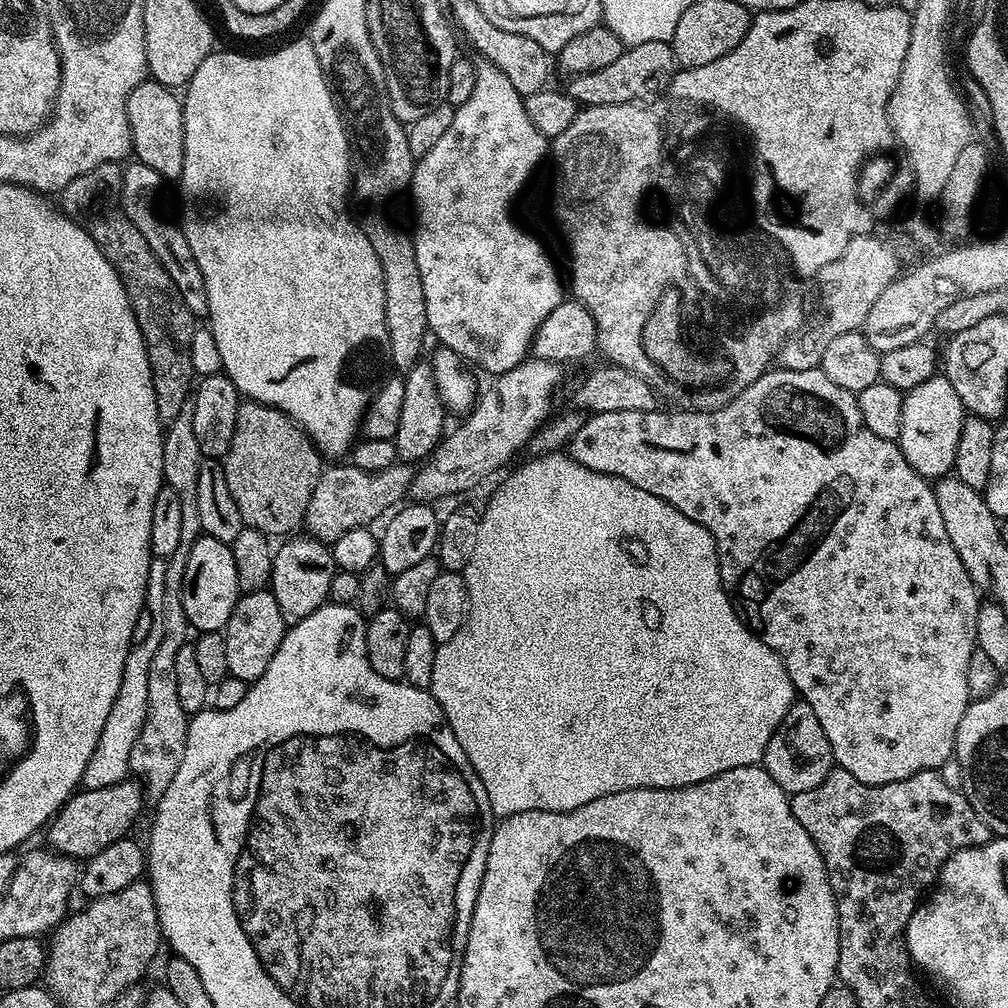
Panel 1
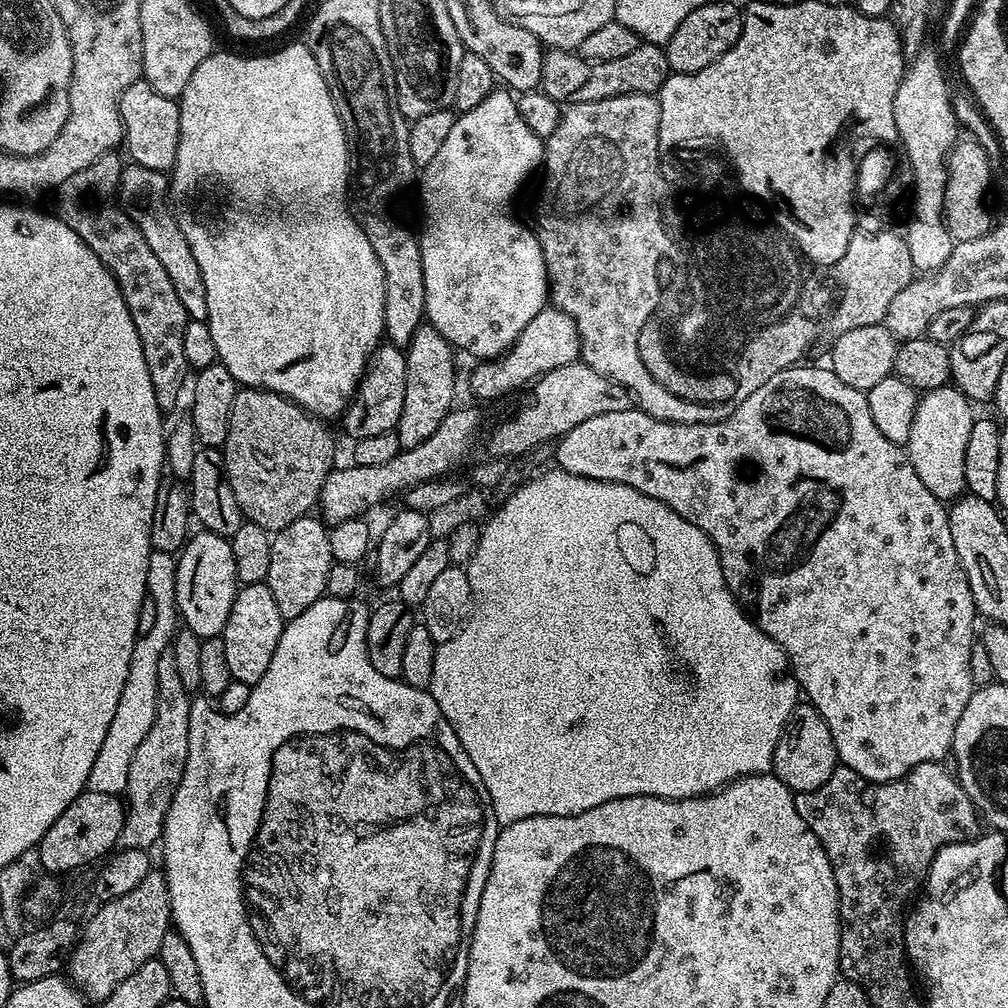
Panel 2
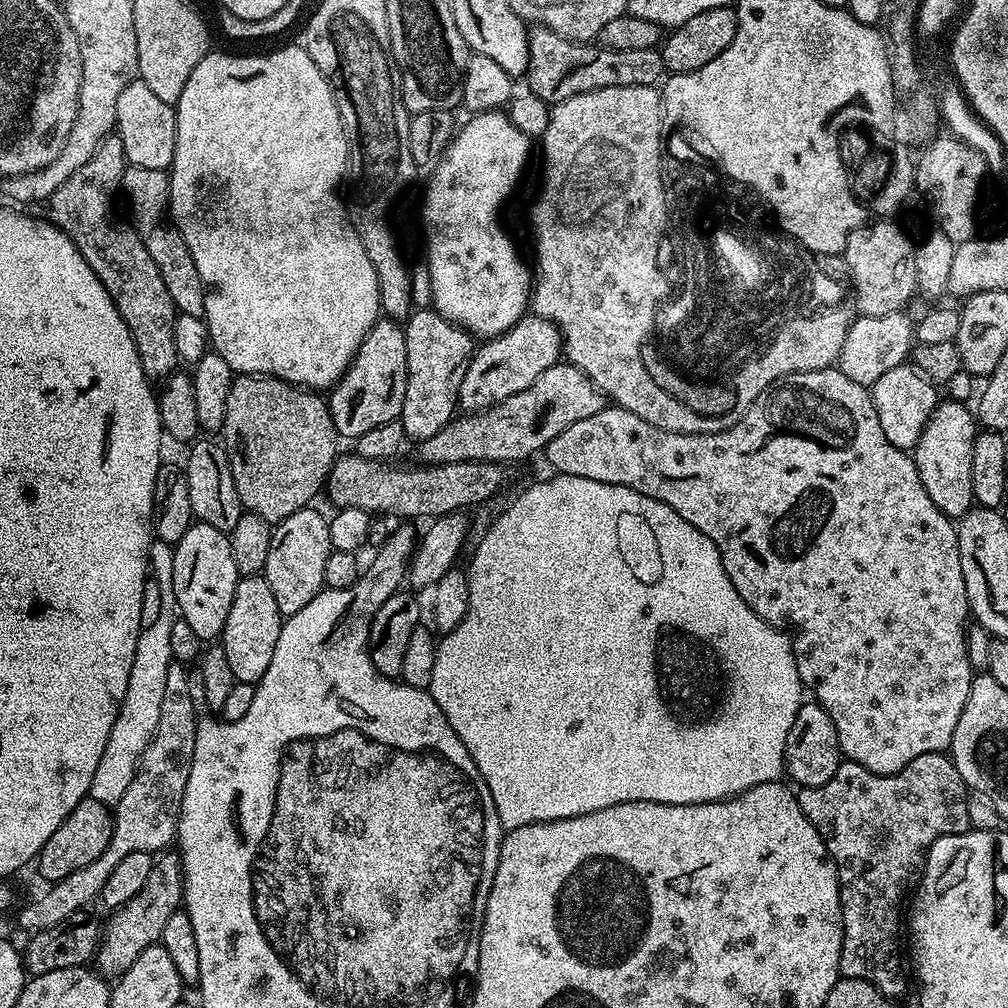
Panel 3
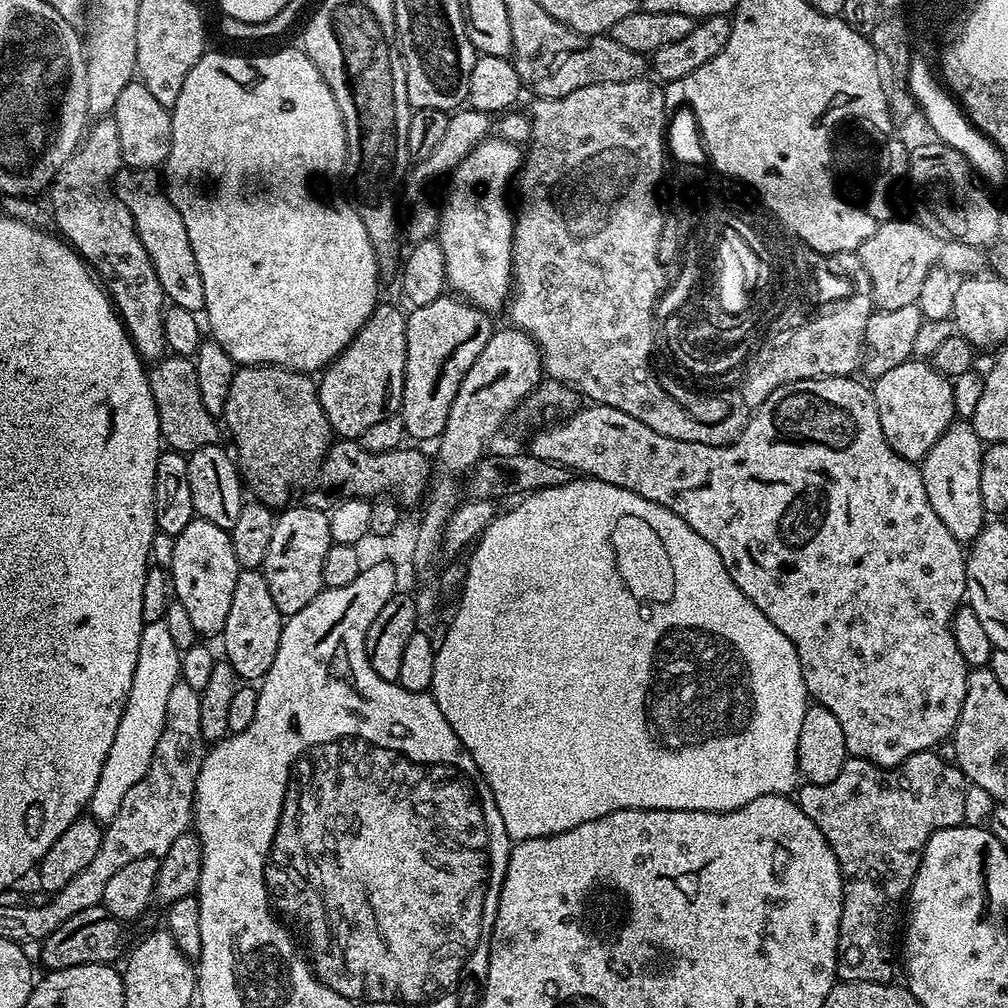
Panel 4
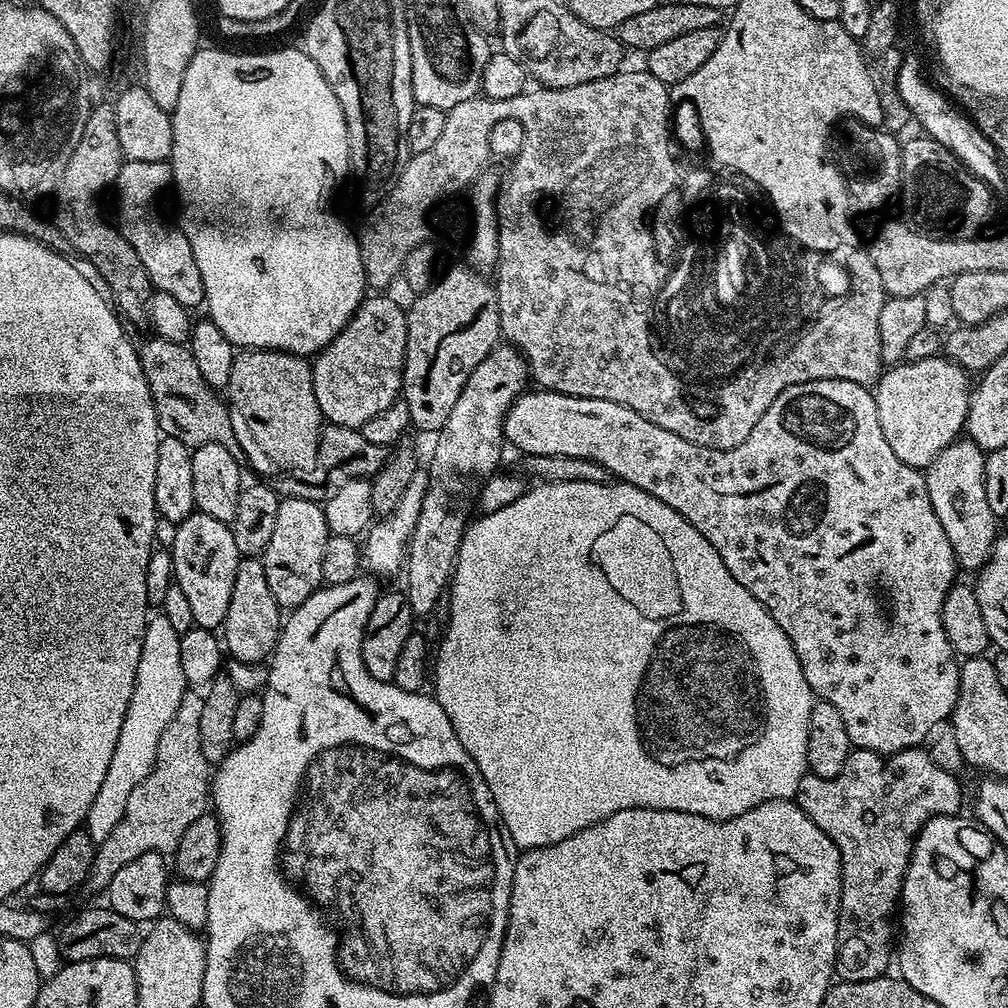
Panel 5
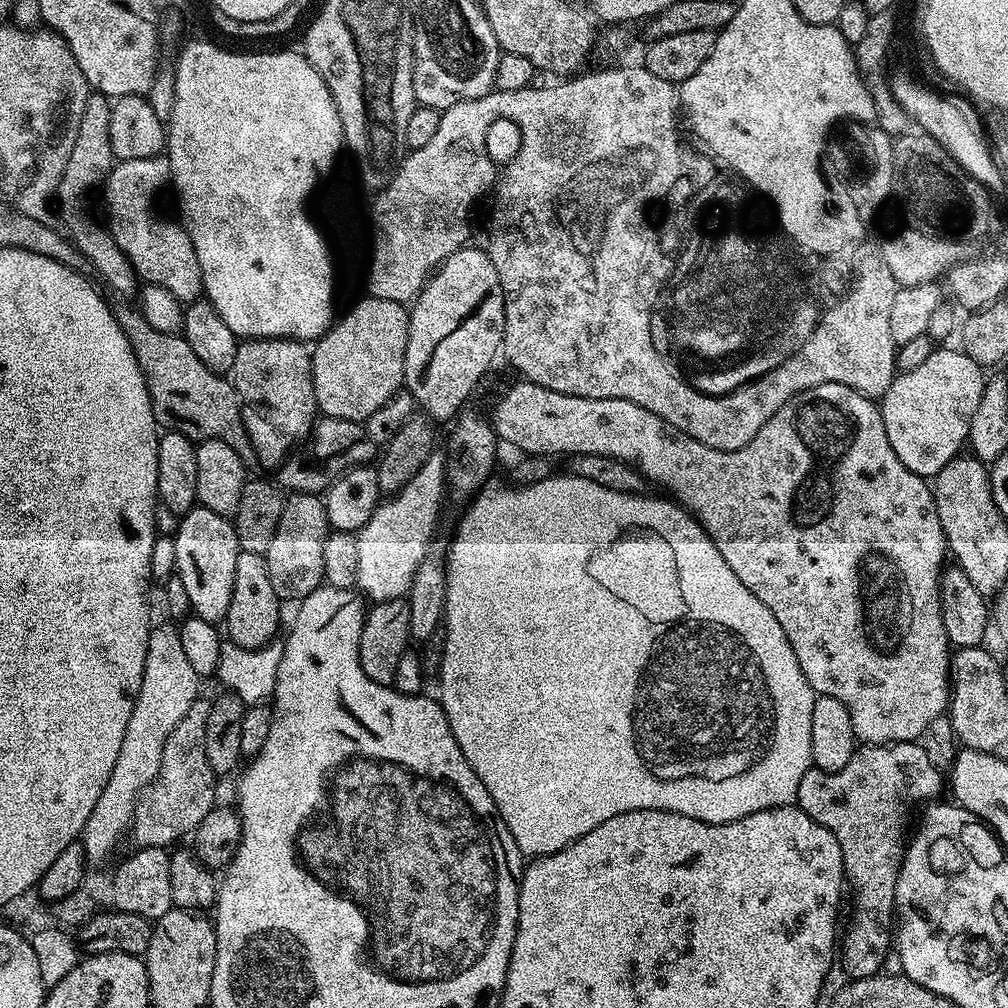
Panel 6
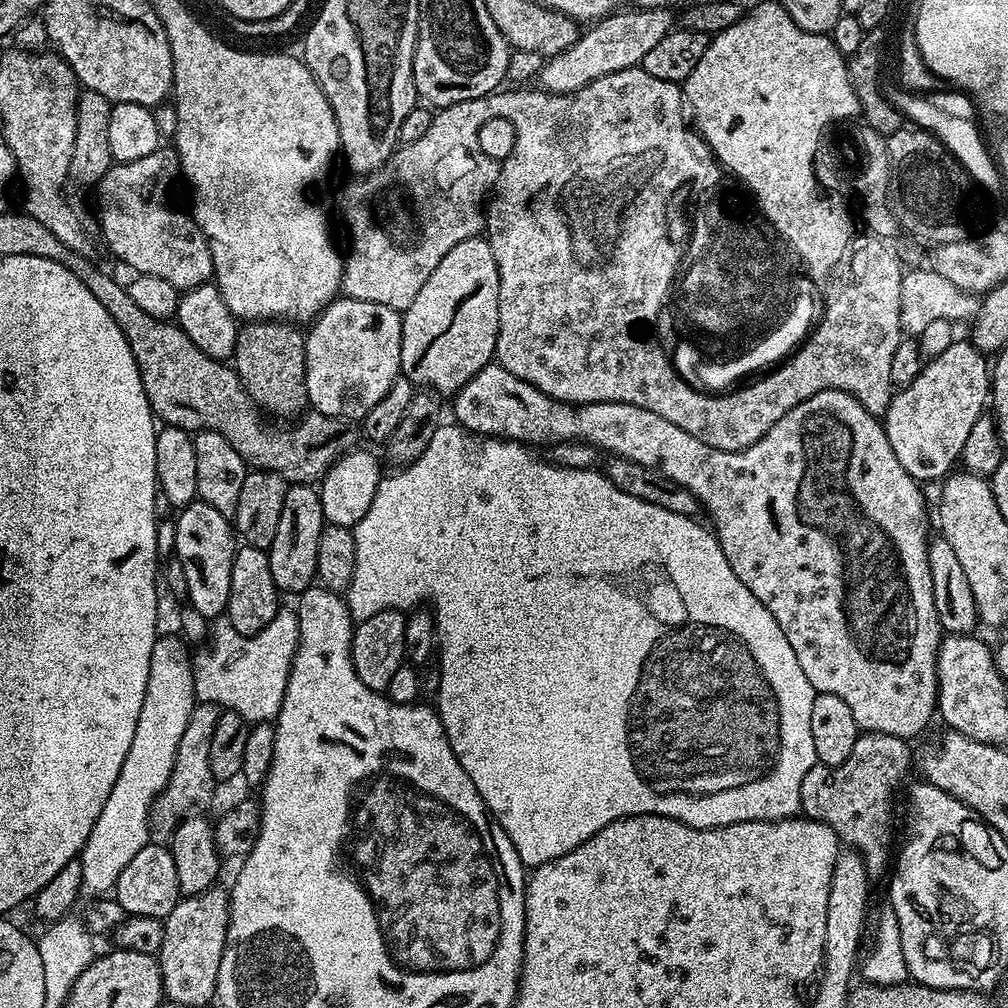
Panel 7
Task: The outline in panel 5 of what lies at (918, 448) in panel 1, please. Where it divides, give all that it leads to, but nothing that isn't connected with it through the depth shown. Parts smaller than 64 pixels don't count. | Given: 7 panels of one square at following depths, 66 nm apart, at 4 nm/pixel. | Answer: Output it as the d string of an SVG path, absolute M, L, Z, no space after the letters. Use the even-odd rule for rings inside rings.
M958 438L924 472L926 490L930 494L930 506L950 538L959 567L979 570L988 561L992 552L992 543L998 535L998 518L986 502L986 474L984 473L985 453L972 440Z

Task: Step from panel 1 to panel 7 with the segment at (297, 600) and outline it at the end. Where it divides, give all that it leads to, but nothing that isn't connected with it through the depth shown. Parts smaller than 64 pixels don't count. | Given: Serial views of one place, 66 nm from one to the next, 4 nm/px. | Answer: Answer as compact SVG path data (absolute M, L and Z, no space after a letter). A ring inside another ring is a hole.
M289 484L282 502L282 518L278 518L274 542L266 550L270 574L274 574L274 582L281 593L299 594L313 587L318 566L318 538L325 523L319 491L311 484Z

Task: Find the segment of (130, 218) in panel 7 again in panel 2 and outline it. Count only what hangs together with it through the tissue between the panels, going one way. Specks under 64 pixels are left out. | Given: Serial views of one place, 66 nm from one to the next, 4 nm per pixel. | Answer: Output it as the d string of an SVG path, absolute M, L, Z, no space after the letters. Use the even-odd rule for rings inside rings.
M125 163L120 175L120 194L118 197L128 217L135 222L138 230L142 230L142 238L146 238L146 246L154 250L158 262L162 262L170 282L174 282L174 290L178 294L178 302L186 306L189 320L207 320L206 282L202 282L202 270L198 270L198 258L194 258L194 250L186 242L186 234L176 221L176 213L170 203L170 180L158 170L150 170L150 166Z

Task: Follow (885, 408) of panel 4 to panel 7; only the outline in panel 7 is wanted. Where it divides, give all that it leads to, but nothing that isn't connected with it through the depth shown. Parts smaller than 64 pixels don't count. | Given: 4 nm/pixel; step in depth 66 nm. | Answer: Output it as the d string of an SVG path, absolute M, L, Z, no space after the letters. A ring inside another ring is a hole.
M964 338L957 339L956 343L942 350L938 358L927 361L910 386L899 389L893 395L882 417L884 433L894 450L894 458L902 462L902 470L906 470L906 474L910 474L916 481L943 481L957 467L970 429L980 416L985 415L990 400L990 364L984 360L987 360L985 353L979 352L971 342Z

